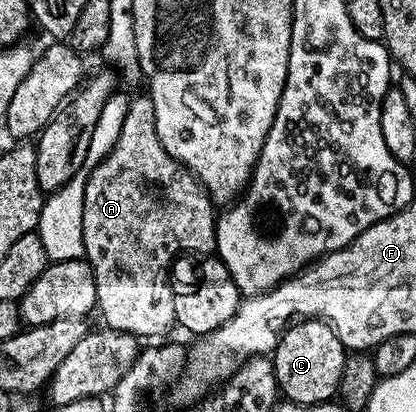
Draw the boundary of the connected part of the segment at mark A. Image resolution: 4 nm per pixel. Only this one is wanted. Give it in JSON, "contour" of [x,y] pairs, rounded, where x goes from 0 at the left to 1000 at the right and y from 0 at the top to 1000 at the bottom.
{"contour":[[[356,231],[322,233],[313,243],[272,364],[212,413],[195,539],[202,631],[224,650],[233,709],[228,750],[236,762],[243,757],[252,777],[245,782],[260,796],[317,808],[332,823],[394,820],[387,816],[421,789],[421,701],[406,694],[406,641],[416,621],[442,604],[466,604],[481,619],[510,617],[522,590],[522,541],[517,500],[490,454],[454,410],[401,376],[392,347],[382,347],[373,318],[373,260]]]}

